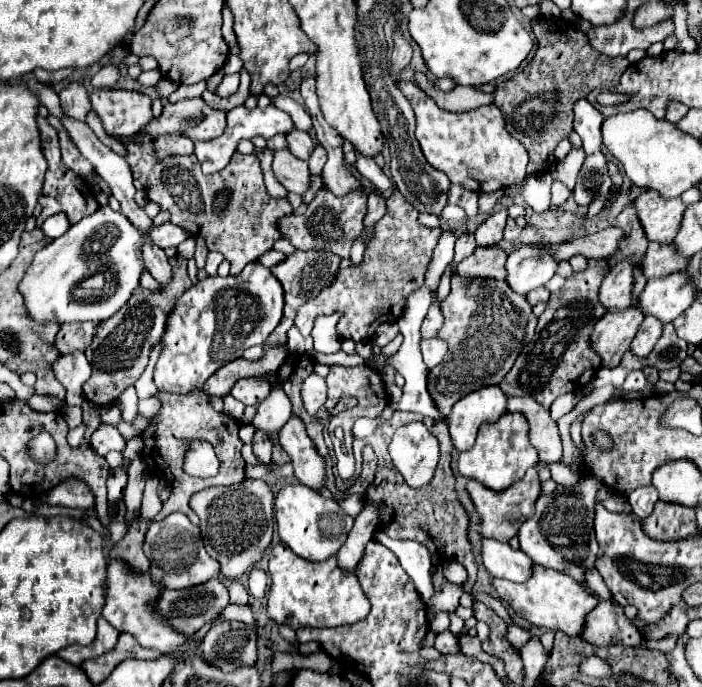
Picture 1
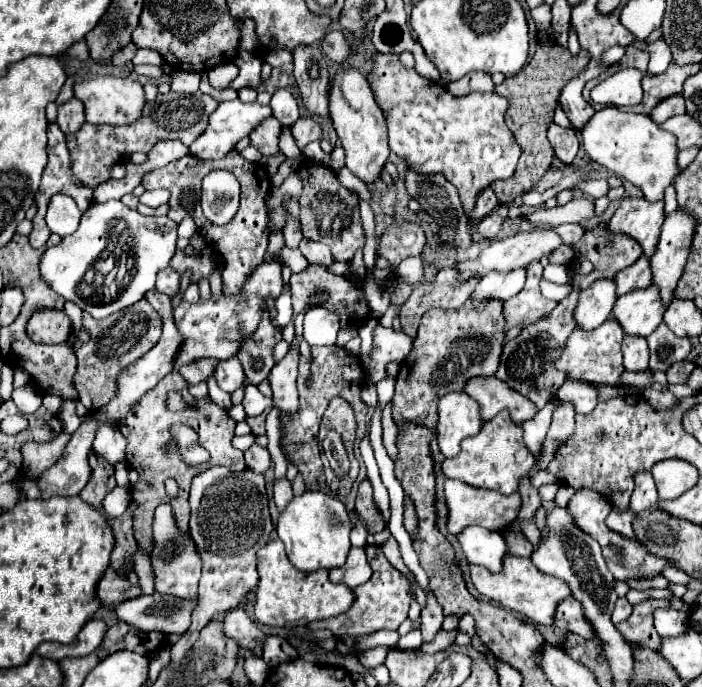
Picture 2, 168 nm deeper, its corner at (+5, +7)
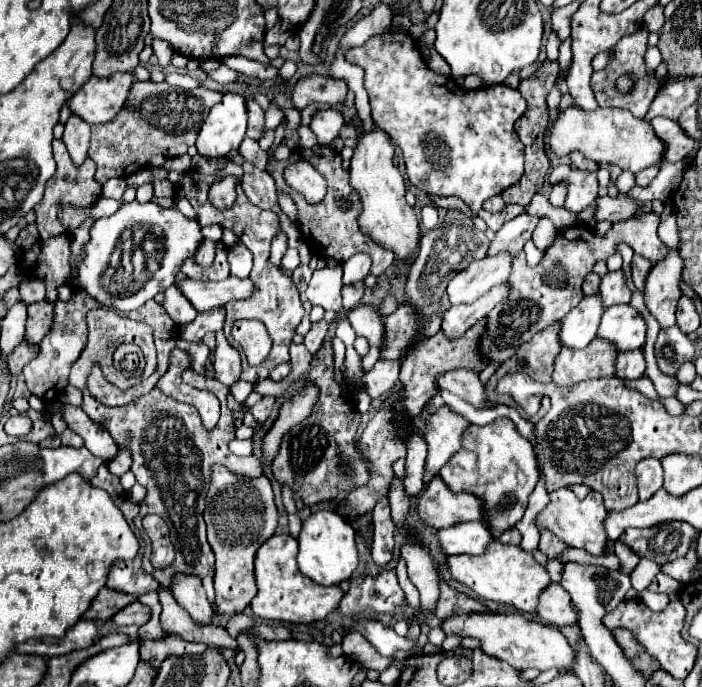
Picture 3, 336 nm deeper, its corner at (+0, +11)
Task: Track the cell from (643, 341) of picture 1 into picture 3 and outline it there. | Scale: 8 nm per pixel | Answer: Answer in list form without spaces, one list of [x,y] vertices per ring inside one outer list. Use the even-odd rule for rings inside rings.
[[[643,349],[623,351],[617,357],[617,377],[621,379],[637,379],[645,373],[645,355]]]

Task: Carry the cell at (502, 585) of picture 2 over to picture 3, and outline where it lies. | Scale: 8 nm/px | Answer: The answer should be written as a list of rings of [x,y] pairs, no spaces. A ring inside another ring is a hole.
[[[495,541],[489,547],[489,553],[481,557],[453,555],[447,559],[447,563],[451,567],[453,577],[459,579],[463,585],[467,585],[471,591],[475,591],[479,597],[513,605],[529,615],[537,615],[539,595],[551,585],[547,569],[541,563],[537,563],[535,557],[529,551],[523,551],[519,545],[503,545]]]

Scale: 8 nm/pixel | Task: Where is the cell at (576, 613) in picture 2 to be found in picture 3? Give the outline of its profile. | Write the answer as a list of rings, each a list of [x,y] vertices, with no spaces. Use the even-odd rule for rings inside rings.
[[[553,583],[549,585],[549,589],[545,589],[545,593],[541,595],[541,605],[537,615],[541,617],[543,623],[555,627],[577,623],[577,613],[573,609],[569,593],[559,583]]]

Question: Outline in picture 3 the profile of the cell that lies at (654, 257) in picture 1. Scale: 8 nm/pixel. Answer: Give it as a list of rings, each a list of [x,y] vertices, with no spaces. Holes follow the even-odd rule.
[[[619,269],[615,273],[607,273],[601,281],[599,293],[603,295],[605,305],[615,305],[615,303],[629,303],[633,291],[627,287],[627,277],[625,271]]]

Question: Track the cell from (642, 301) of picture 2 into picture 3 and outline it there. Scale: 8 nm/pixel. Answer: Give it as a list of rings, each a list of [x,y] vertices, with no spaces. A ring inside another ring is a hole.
[[[619,303],[605,309],[597,335],[613,341],[619,351],[625,351],[643,347],[645,333],[647,333],[647,323],[643,315],[629,303]]]

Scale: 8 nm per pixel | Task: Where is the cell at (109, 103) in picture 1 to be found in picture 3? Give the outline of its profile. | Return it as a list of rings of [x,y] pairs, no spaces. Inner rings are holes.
[[[113,73],[111,77],[91,75],[89,81],[69,99],[71,113],[91,125],[111,121],[125,107],[133,83],[133,73]]]

